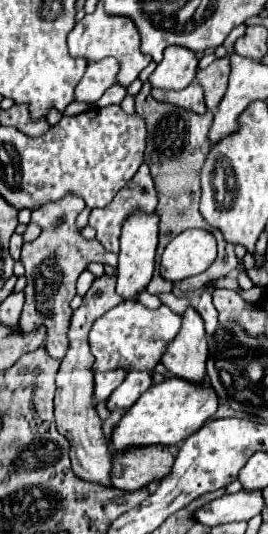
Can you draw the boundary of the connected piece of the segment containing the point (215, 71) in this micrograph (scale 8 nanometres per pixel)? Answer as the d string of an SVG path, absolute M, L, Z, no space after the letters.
M218 58L214 60L208 68L198 70L196 74L196 82L204 88L204 102L208 110L214 110L228 86L228 76L230 76L230 60L226 58Z

